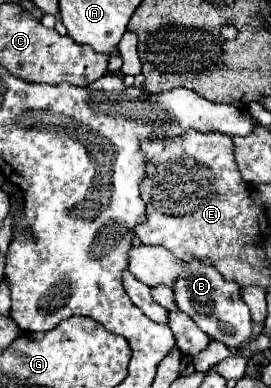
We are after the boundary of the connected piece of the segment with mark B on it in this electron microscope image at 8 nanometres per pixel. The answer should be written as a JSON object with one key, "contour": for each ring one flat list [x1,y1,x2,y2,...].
{"contour":[[187,260,173,286,175,286,175,302,179,310,189,314,193,322,209,338,223,342,231,352,237,352,239,348,245,346,245,342,251,336,253,320,249,316,247,304,241,298,241,290,235,282,227,282,213,266,201,260]]}

